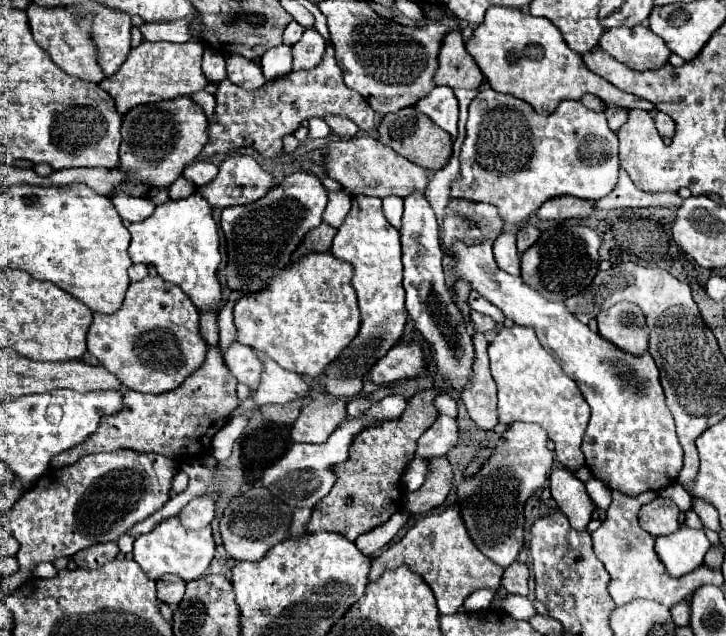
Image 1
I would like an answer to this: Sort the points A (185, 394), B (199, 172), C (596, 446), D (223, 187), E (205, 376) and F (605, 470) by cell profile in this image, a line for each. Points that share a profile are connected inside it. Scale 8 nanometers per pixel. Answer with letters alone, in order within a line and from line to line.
A E
B
C F
D

